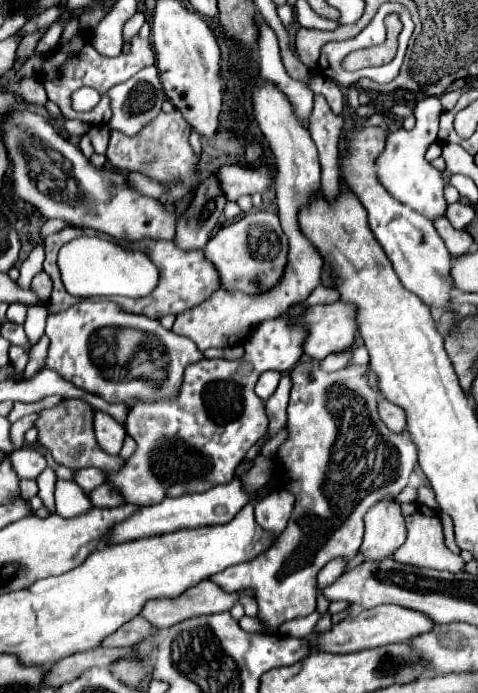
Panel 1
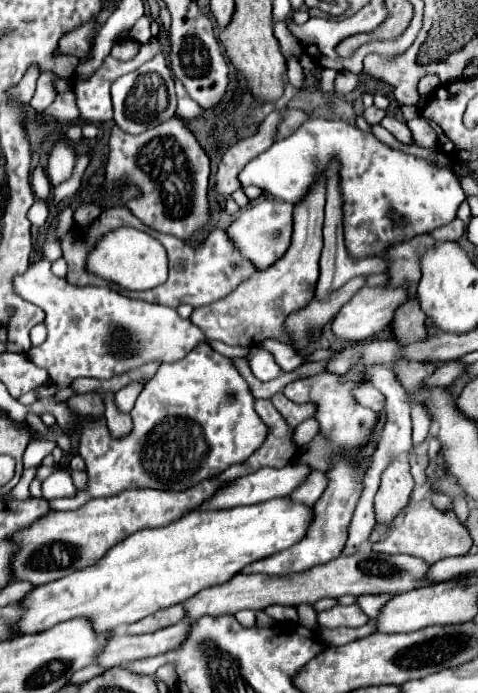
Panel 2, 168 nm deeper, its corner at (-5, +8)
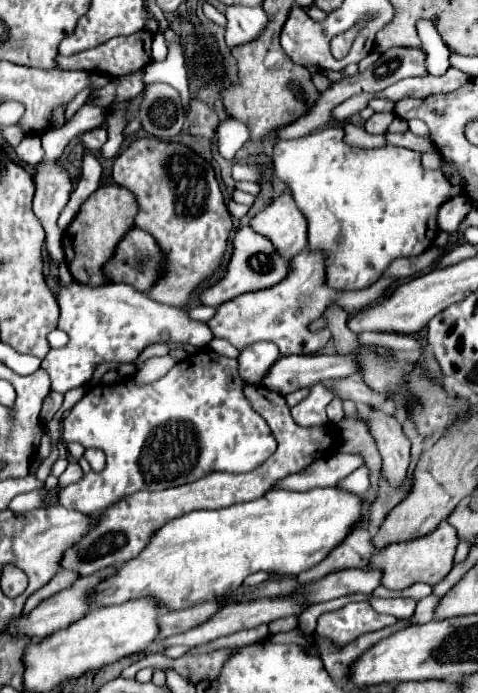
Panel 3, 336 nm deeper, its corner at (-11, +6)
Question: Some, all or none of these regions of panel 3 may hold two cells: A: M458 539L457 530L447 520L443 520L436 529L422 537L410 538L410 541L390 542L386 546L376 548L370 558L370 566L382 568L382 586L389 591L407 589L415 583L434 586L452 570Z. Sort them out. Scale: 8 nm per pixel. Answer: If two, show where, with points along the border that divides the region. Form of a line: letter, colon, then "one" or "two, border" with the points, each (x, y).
A: one

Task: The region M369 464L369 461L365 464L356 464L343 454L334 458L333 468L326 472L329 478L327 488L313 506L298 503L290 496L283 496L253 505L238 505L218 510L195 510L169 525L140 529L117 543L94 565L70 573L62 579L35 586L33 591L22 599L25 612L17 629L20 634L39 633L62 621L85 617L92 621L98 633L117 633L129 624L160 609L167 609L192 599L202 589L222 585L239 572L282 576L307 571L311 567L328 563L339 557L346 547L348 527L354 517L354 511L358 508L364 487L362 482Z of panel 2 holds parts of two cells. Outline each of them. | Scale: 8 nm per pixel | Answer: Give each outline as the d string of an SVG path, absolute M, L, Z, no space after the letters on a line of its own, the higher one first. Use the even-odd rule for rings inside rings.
M343 454L334 458L333 468L326 472L329 478L327 488L313 507L314 519L310 523L305 537L293 547L274 553L266 559L250 563L242 570L243 574L265 574L271 576L289 575L301 571L307 571L311 567L328 563L342 554L348 539L348 527L354 517L354 511L358 508L358 501L363 491L365 471L369 469L370 462L356 464Z
M283 496L253 505L238 505L218 510L195 510L169 525L140 529L117 543L94 565L70 573L62 579L35 586L33 591L22 599L25 612L17 629L20 634L39 633L62 621L85 617L92 621L98 633L117 633L129 624L160 609L167 609L192 599L202 589L226 583L254 561L266 559L274 553L293 547L305 537L313 519L312 506L298 503L290 496Z

